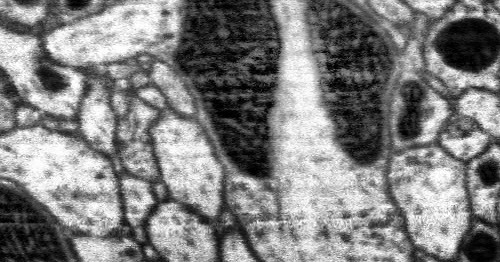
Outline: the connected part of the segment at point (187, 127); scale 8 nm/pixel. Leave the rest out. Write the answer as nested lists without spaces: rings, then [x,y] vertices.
[[[148,83],[135,89],[135,94],[160,108],[162,112],[162,117],[151,129],[151,136],[155,144],[161,181],[166,185],[169,197],[189,207],[194,214],[200,215],[210,225],[218,223],[214,219],[222,213],[225,206],[225,171],[204,129],[195,118],[188,119],[173,113],[165,101],[164,94],[154,84]]]

